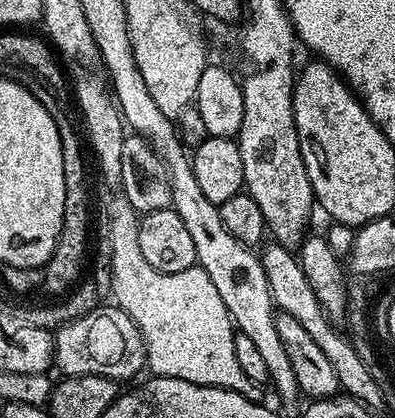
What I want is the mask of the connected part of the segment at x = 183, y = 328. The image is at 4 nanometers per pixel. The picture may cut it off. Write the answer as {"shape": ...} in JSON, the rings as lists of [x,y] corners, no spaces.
{"shape":[[[118,199],[114,205],[114,218],[110,221],[110,265],[114,270],[110,273],[110,281],[114,284],[114,297],[117,308],[123,309],[125,313],[136,323],[136,327],[142,332],[142,337],[146,341],[146,363],[149,372],[155,377],[171,377],[172,379],[184,379],[188,383],[196,383],[197,385],[211,385],[212,387],[220,387],[221,389],[231,389],[237,393],[243,393],[248,399],[261,402],[263,400],[263,390],[255,385],[253,381],[248,379],[248,375],[244,375],[244,371],[240,371],[240,362],[236,359],[236,343],[234,335],[236,326],[230,320],[230,312],[228,307],[224,307],[224,299],[220,299],[220,294],[216,292],[216,287],[212,287],[212,279],[208,279],[208,271],[200,268],[192,268],[186,270],[184,275],[175,275],[165,273],[164,271],[156,271],[156,267],[152,267],[152,263],[148,263],[148,259],[144,259],[144,255],[140,251],[140,243],[138,242],[138,227],[140,224],[140,214],[137,209],[133,209],[125,199]]]}

